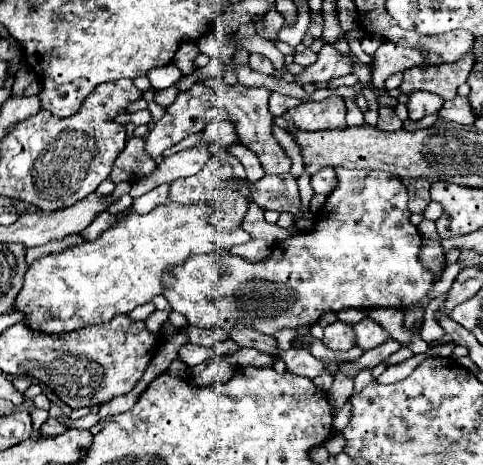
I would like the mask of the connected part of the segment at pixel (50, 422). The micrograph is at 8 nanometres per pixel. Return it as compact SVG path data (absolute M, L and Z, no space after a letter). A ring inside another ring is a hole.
M49 417L41 427L41 437L55 437L55 435L61 435L63 431L67 431L67 425L55 417Z

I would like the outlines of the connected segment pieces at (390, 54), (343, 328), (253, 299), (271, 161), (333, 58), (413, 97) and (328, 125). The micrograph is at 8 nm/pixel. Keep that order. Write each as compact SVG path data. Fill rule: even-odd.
M385 41L379 45L379 49L375 51L375 71L373 71L373 85L377 89L383 87L385 79L393 73L411 69L411 67L423 67L425 65L425 57L419 49L409 49L409 47L401 47L397 43Z
M333 323L333 325L327 325L325 327L325 337L323 337L323 343L329 347L329 349L341 349L341 351L347 351L355 345L355 333L353 333L353 327L347 325L347 323Z
M335 169L337 171L337 187L333 189L333 193L327 197L323 209L319 211L319 217L315 221L315 227L313 231L309 233L297 233L285 241L279 241L275 247L273 247L273 253L265 259L265 261L259 261L259 263L249 263L241 257L235 257L235 255L227 255L223 257L223 267L225 267L225 273L219 277L219 271L215 269L215 263L219 261L219 257L215 253L211 255L193 255L191 259L187 259L185 263L181 265L175 265L171 267L169 273L163 275L163 297L169 301L171 309L173 311L179 311L181 315L185 315L189 319L189 325L193 327L223 327L227 333L231 331L231 327L235 323L241 323L241 325L249 325L249 327L255 327L259 329L261 333L267 333L267 335L273 335L275 331L283 329L283 327L291 327L291 329L299 329L303 325L313 325L323 313L327 311L341 311L341 309L349 309L349 307L355 307L355 309L375 309L375 307L395 307L395 309L405 309L405 307L411 307L411 305L427 305L429 303L429 291L433 289L433 283L435 279L431 279L431 273L423 267L423 263L419 261L419 247L421 247L421 235L417 233L417 227L411 225L409 217L411 217L411 211L407 209L407 191L401 183L401 179L393 173L387 173L387 171L369 171L369 169Z
M237 83L237 85L231 85L231 87L225 89L223 109L229 113L229 119L235 121L241 143L259 157L263 171L267 175L283 175L283 173L289 173L291 159L287 157L285 149L279 145L279 141L273 137L273 129L271 129L273 127L273 115L267 109L269 95L271 93L267 89L261 89L261 87L253 89L253 87L243 87L243 85Z
M329 43L321 47L321 51L317 53L317 61L305 69L305 73L297 75L297 83L305 85L305 83L317 83L317 81L329 81L335 77L343 77L353 73L353 65L351 59L343 53L339 53L335 47L331 47Z
M415 91L415 93L411 93L409 95L409 103L407 103L409 119L411 121L419 121L425 115L439 113L441 107L443 107L443 99L439 95L427 93L427 91Z
M329 97L321 103L303 103L295 109L289 109L289 115L295 127L305 131L317 129L343 129L345 127L345 101L341 97Z

